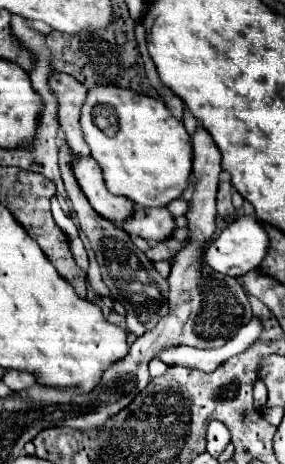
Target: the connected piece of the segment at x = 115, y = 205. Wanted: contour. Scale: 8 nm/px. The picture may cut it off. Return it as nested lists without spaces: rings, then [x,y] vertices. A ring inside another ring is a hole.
[[[74,154],[72,172],[76,176],[80,190],[84,192],[84,196],[100,216],[116,224],[116,222],[124,222],[132,214],[134,202],[128,202],[128,198],[116,196],[106,188],[100,166],[92,156]]]

